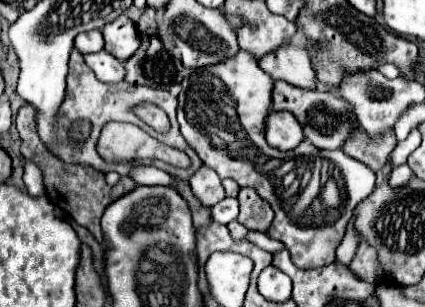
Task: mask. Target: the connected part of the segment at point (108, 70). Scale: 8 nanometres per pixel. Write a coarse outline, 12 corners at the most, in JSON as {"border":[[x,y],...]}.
{"border":[[107,51],[85,55],[103,83],[125,79],[123,63]]}

